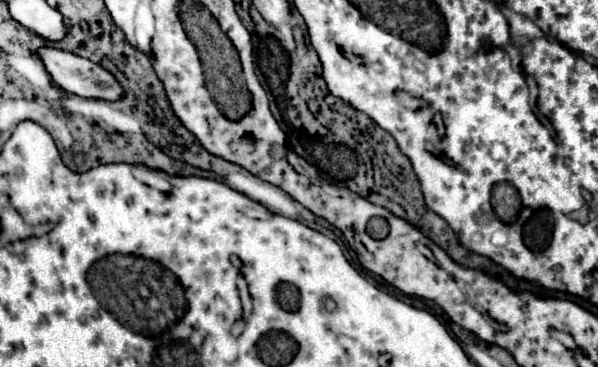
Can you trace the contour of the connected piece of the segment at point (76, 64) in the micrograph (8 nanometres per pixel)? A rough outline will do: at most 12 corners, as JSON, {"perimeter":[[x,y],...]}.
{"perimeter":[[55,48],[39,56],[65,92],[107,102],[123,98],[99,64]]}

